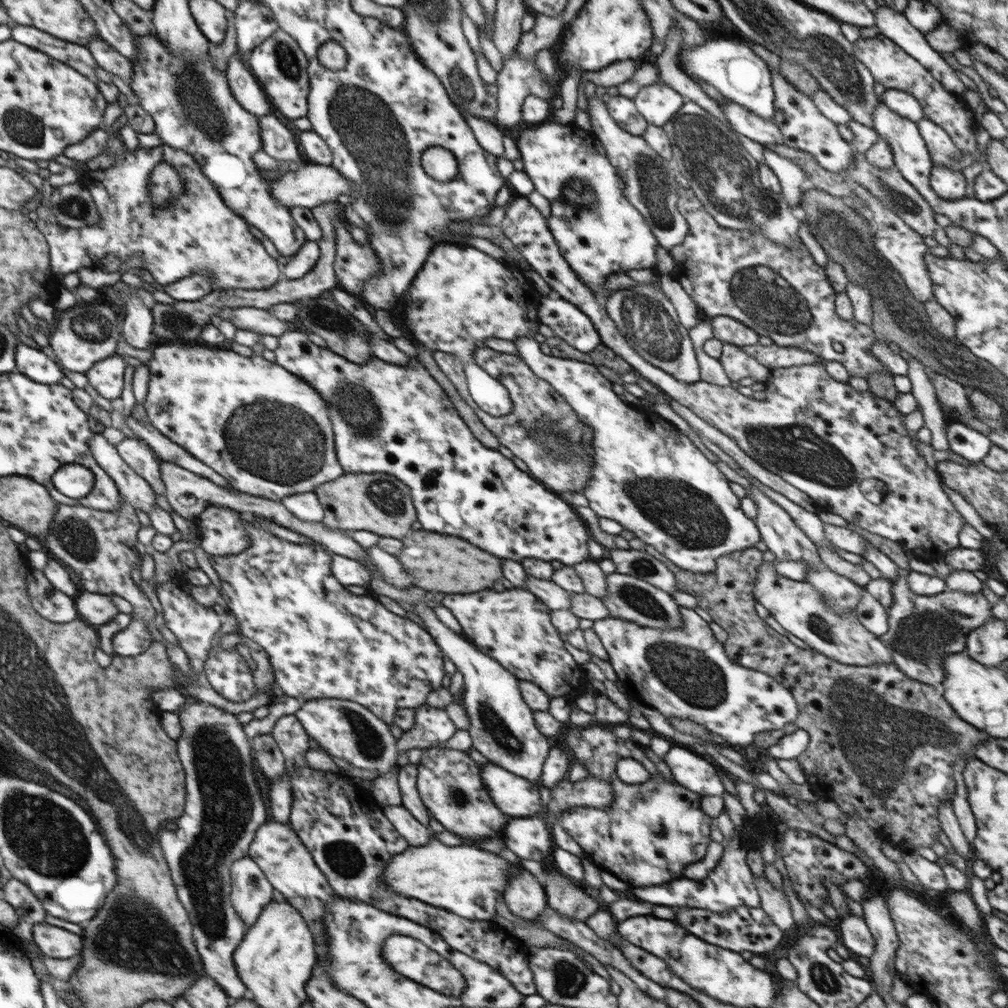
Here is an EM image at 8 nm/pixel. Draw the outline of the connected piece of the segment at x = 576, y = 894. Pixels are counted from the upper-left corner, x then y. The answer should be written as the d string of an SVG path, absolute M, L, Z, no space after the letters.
M544 868L546 874L547 904L562 916L575 921L584 921L596 912L600 906L606 906L618 900L618 894L610 887L603 885L598 892L602 902L596 902L592 896L586 896L580 888L570 886L568 878L564 878L554 868Z

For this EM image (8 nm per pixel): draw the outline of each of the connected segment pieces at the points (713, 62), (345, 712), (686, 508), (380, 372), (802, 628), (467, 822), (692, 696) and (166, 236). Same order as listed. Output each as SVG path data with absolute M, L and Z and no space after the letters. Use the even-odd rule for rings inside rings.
M720 36L704 42L704 46L696 46L694 50L690 48L679 56L678 65L681 70L688 77L694 77L712 85L724 96L724 99L738 103L762 118L774 119L775 95L769 66L746 44L734 42L734 40L718 40L718 38Z
M319 698L302 702L301 707L295 713L296 718L302 723L307 735L313 738L317 744L328 754L342 758L356 766L356 768L375 771L378 777L386 776L396 764L396 758L399 755L397 749L397 739L392 735L389 724L374 716L370 709L358 704L357 702L344 699Z
M524 336L514 340L518 347L518 356L524 361L532 370L533 373L542 380L550 383L555 392L559 392L563 399L570 405L570 408L578 415L578 418L585 424L585 426L592 426L592 444L594 449L594 464L590 473L590 478L587 480L586 488L584 488L584 496L588 499L589 508L598 514L598 518L608 518L618 522L625 530L634 533L635 538L640 539L654 552L658 557L666 558L666 560L673 563L678 569L697 573L702 576L709 576L714 573L717 566L717 560L730 553L745 550L746 548L755 547L761 541L759 530L754 521L747 518L740 508L740 498L730 489L730 482L724 474L718 469L716 463L712 463L693 443L688 437L679 431L674 425L664 418L660 417L655 411L649 412L643 407L636 407L627 405L620 400L620 397L612 390L612 382L600 374L598 367L587 362L577 361L574 359L558 358L554 355L546 355L540 351L540 343L538 343L534 336Z
M303 330L282 333L282 336L278 337L278 342L278 346L273 350L275 354L274 362L282 365L288 372L299 376L300 379L313 386L315 391L318 391L329 404L329 416L332 418L333 432L335 434L336 456L342 465L343 471L354 474L356 472L381 472L391 474L404 482L410 488L413 506L417 512L417 520L422 525L423 530L436 532L437 534L448 534L448 536L450 534L458 536L458 538L468 540L470 544L474 544L474 546L478 546L478 548L482 548L482 550L486 550L486 552L490 552L494 556L508 558L508 560L514 560L514 562L520 564L528 558L548 563L558 561L567 566L574 566L574 564L580 564L580 562L593 560L588 550L588 541L591 539L591 534L584 522L579 518L577 512L573 510L569 500L546 489L546 485L537 481L528 472L518 469L512 462L512 459L508 459L500 451L486 448L472 434L472 431L466 426L459 412L455 409L453 402L445 394L444 389L434 380L434 377L429 374L423 363L417 358L412 359L410 364L407 365L387 363L376 357L372 357L367 363L356 364L354 361L349 361L347 358L332 352L327 347L318 347L308 339L308 333Z
M764 562L758 567L757 583L754 587L756 602L769 610L788 632L804 640L816 652L832 658L836 662L852 666L870 666L892 662L890 651L872 635L858 620L855 609L843 612L840 616L834 614L825 603L823 596L806 581L790 580L777 574L776 562Z
M430 747L424 749L417 765L417 792L421 801L425 804L432 816L450 832L469 840L482 840L492 838L497 832L504 835L504 826L510 820L504 817L504 813L493 803L487 789L482 782L482 770L466 751L452 748Z
M687 607L680 608L680 614L682 619L682 628L678 630L658 630L658 628L646 628L646 626L639 626L633 622L619 619L619 618L603 618L594 621L594 626L592 630L598 635L602 645L608 653L609 659L607 660L612 664L618 681L621 681L629 690L630 694L637 697L638 700L644 704L651 706L661 712L666 718L676 717L679 719L688 719L702 726L705 726L711 733L718 734L722 736L724 740L728 743L728 746L748 746L748 744L753 743L753 738L758 734L758 732L764 732L764 730L780 730L783 729L786 724L794 722L799 713L799 708L793 694L784 688L775 678L770 678L766 676L763 672L743 667L741 664L735 663L733 660L729 659L729 656L725 653L725 649L722 643L718 642L713 636L712 630L710 629L709 622L702 619L694 609Z
M115 125L104 126L108 135L106 153L114 155L114 164L108 169L96 169L86 171L90 176L86 178L86 186L92 193L99 219L90 226L72 228L60 223L50 223L40 219L38 228L49 240L50 256L54 270L63 277L80 268L94 267L96 261L112 254L121 259L122 263L129 256L142 256L144 266L142 268L151 272L157 282L162 285L172 284L194 271L206 271L213 276L213 286L210 292L222 292L222 290L260 290L271 288L280 280L281 266L277 260L270 257L264 249L261 241L256 239L248 229L248 223L237 212L234 212L220 196L217 186L205 176L201 165L194 157L182 150L170 148L170 146L156 146L156 148L130 148L126 140L120 140L114 134ZM158 163L167 163L177 174L183 178L185 191L178 195L167 207L157 209L153 207L151 197L151 174Z

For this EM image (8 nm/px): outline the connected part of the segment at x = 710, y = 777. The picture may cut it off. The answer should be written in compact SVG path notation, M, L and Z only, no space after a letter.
M676 744L676 746L672 746L670 751L668 751L664 761L670 767L676 784L682 785L687 790L687 793L703 797L722 796L726 792L724 784L722 784L722 778L716 772L717 768L713 763L710 764L704 757L698 755L692 749Z

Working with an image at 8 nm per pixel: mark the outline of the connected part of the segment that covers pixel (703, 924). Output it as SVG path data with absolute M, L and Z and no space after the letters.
M739 906L727 910L724 914L718 914L712 911L696 910L698 914L694 914L694 920L700 920L700 924L692 922L692 916L688 914L690 910L680 908L676 910L678 914L678 924L688 928L690 932L694 932L696 936L700 936L706 942L730 949L731 951L740 953L743 950L758 955L763 955L770 950L774 950L780 940L782 940L783 930L780 930L774 921L762 910L762 907L754 908L747 906Z

